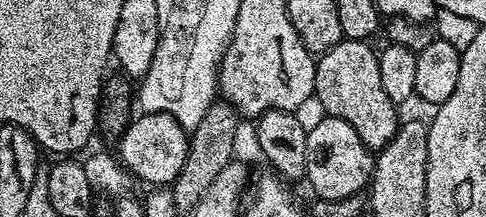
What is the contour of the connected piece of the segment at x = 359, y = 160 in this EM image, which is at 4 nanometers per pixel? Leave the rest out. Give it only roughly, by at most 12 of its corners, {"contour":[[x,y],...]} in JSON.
{"contour":[[323,115],[306,133],[305,183],[319,200],[359,195],[375,153]]}

